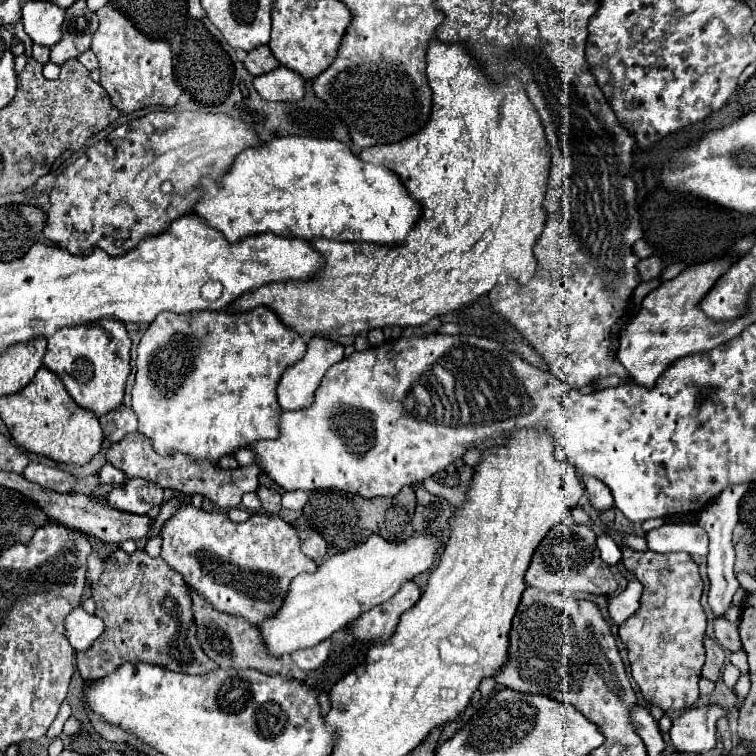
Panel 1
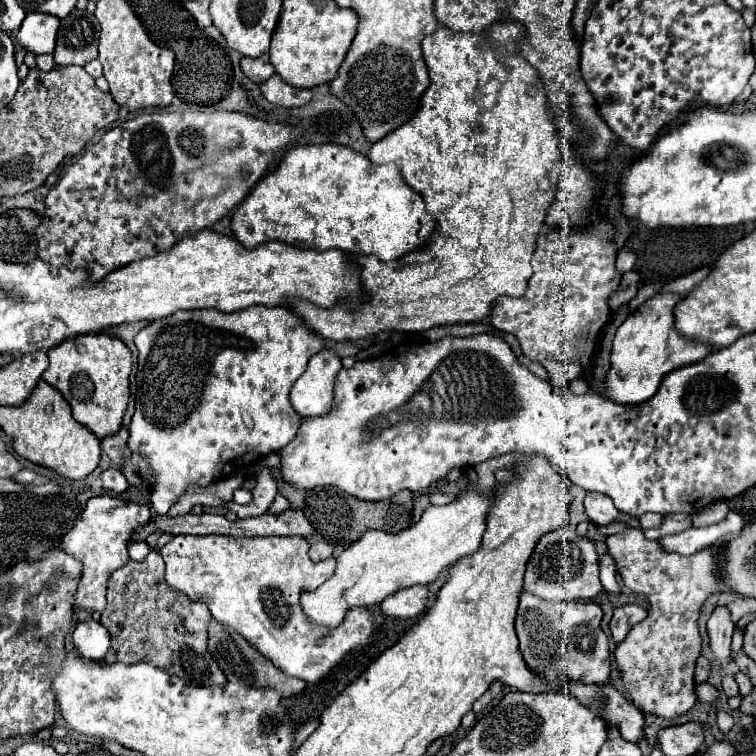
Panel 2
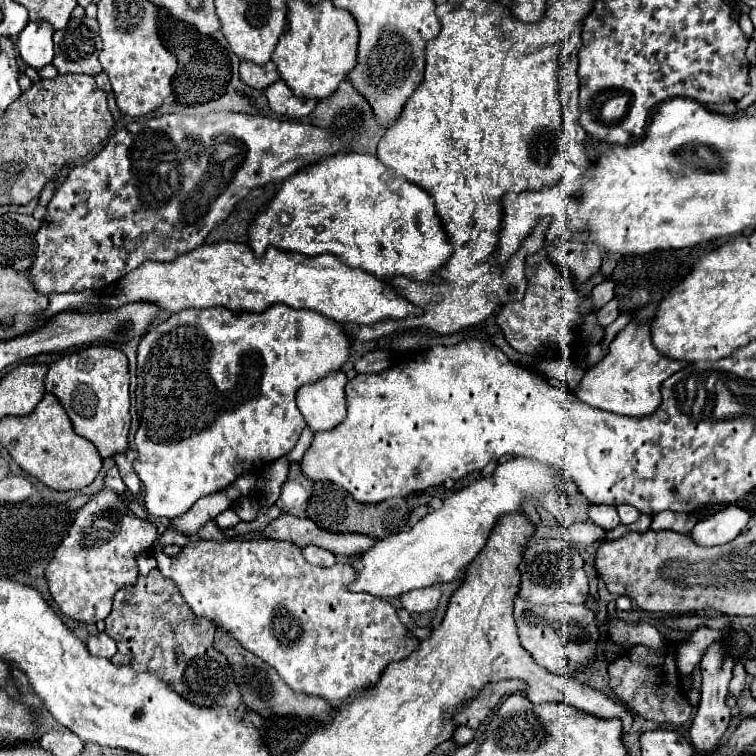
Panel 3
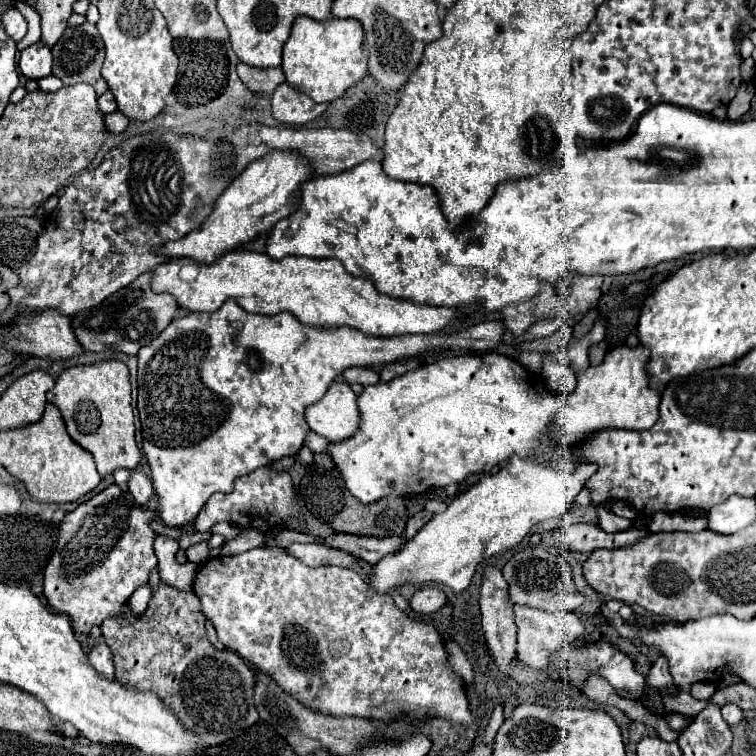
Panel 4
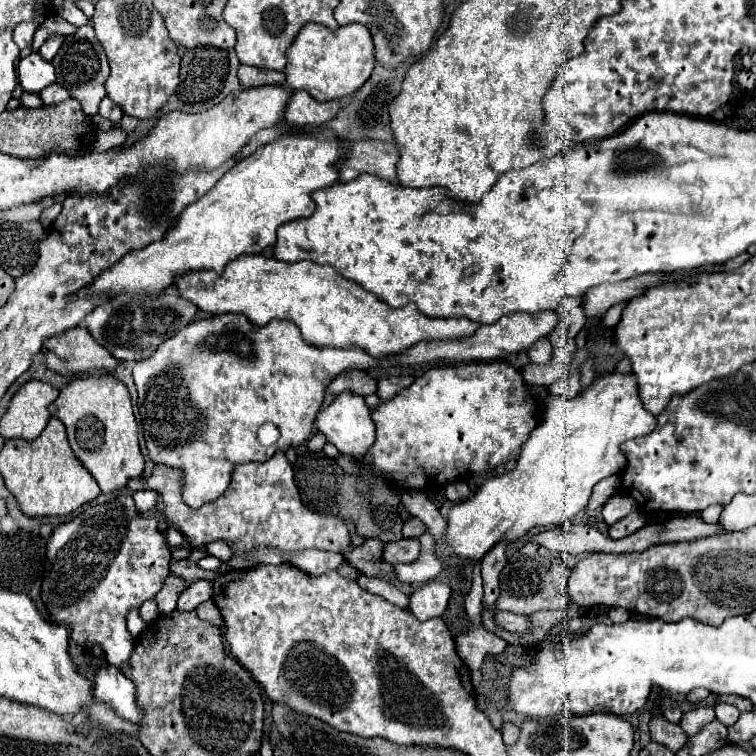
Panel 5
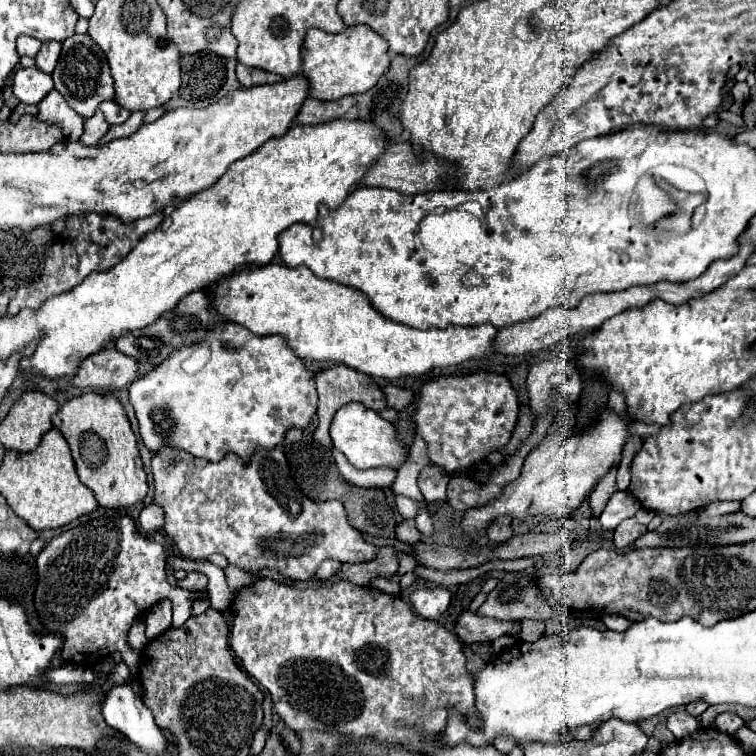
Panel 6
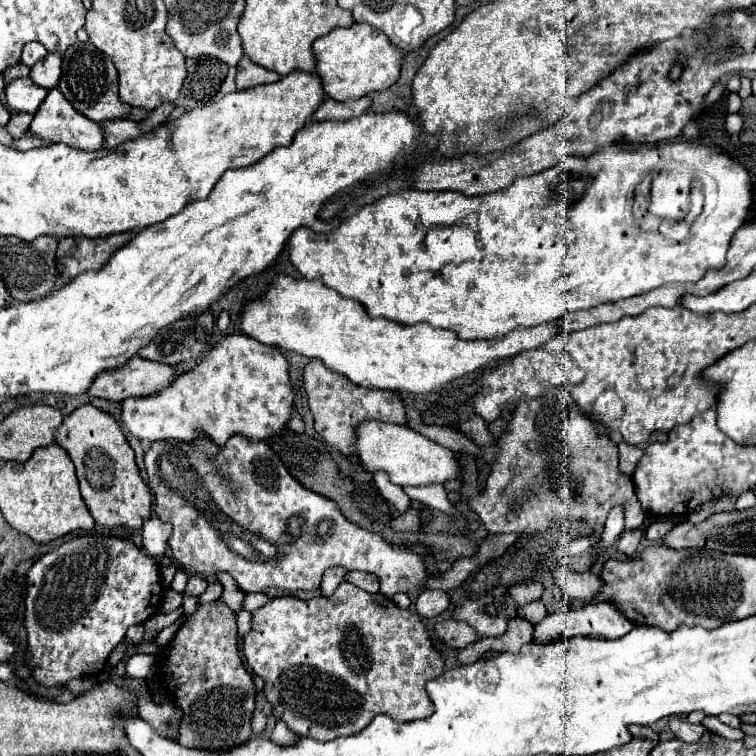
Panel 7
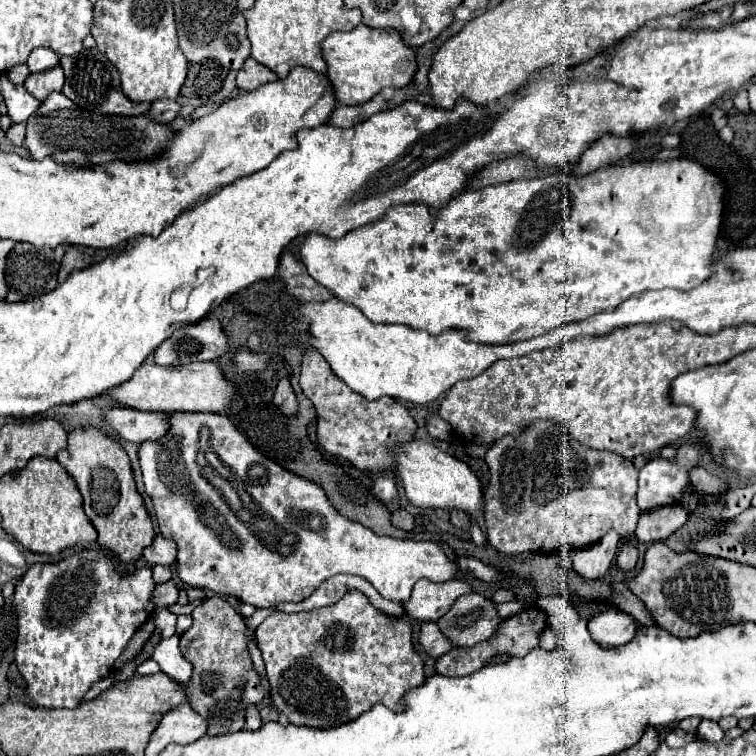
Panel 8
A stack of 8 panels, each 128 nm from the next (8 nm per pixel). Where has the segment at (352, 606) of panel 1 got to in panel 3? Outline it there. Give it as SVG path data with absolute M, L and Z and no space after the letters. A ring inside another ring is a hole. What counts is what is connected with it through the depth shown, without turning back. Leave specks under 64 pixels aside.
M512 458L500 464L492 476L475 480L444 500L440 510L426 514L408 532L382 538L370 552L358 556L352 562L358 570L358 578L350 584L350 590L378 598L394 598L432 584L454 582L462 578L468 564L484 550L490 532L502 516L522 514L526 512L526 504L540 506L542 498L552 490L560 492L554 470L524 458Z

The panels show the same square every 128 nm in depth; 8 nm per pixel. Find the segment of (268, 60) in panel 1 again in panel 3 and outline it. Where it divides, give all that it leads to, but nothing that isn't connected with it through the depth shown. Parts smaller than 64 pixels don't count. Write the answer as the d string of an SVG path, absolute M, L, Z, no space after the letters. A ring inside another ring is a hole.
M240 62L240 80L244 84L248 84L250 88L256 90L266 90L270 84L274 84L278 80L278 68L268 62L264 66L258 64L250 64L250 62Z

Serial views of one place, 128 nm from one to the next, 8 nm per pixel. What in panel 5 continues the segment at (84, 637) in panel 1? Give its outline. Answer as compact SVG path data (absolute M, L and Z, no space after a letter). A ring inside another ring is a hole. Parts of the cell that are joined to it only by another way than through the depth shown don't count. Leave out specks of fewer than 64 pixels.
M114 666L100 668L94 674L94 678L96 678L96 688L94 688L96 698L100 702L104 702L120 718L140 726L142 720L144 720L144 712L142 712L142 708L138 708L134 682L130 682Z

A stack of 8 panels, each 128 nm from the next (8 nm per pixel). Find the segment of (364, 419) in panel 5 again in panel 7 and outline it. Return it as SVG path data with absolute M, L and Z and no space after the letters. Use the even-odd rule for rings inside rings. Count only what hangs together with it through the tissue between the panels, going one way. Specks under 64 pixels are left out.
M366 422L358 428L358 458L364 470L386 470L398 486L432 486L446 484L460 476L460 466L452 450L428 440L408 426Z

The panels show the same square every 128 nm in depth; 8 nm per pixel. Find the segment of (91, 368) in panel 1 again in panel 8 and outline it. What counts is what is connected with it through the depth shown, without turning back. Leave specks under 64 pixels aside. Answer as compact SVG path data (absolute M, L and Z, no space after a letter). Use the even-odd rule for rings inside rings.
M82 428L68 434L68 446L58 452L56 460L76 482L84 498L84 512L98 532L98 544L122 564L134 564L142 556L142 550L152 544L154 530L144 500L136 490L124 448L94 428Z

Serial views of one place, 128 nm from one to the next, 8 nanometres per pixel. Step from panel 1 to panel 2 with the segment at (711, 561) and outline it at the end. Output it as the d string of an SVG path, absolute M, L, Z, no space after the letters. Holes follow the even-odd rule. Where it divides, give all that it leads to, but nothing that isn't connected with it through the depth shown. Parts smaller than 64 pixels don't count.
M714 502L706 506L700 514L694 516L694 524L714 524L720 522L730 512L730 506L726 502ZM716 608L710 616L708 624L708 638L710 638L710 650L714 654L714 662L718 668L728 668L730 664L730 640L734 634L734 622L730 620L730 614L726 608Z

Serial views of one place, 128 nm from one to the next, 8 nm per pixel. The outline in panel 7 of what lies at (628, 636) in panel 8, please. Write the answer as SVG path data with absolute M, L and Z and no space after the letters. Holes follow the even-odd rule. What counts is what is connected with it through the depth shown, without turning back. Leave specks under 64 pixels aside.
M598 602L598 604L592 604L592 606L584 606L580 610L547 615L540 624L536 624L534 640L540 644L548 644L548 642L571 638L578 636L578 634L594 636L594 638L606 638L606 640L618 640L618 638L626 636L632 628L634 628L634 624L618 608L614 608L614 604L608 604L608 602L600 604Z

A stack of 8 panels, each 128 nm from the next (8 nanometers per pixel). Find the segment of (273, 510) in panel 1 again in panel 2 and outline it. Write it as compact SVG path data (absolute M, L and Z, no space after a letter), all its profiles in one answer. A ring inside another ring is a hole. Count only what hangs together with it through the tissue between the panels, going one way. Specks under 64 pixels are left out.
M254 468L250 472L252 478L256 478L256 486L254 486L254 500L242 508L241 505L231 501L224 504L226 508L237 514L238 518L250 518L250 516L258 516L264 514L268 510L268 506L274 502L276 498L276 478L272 476L270 468Z

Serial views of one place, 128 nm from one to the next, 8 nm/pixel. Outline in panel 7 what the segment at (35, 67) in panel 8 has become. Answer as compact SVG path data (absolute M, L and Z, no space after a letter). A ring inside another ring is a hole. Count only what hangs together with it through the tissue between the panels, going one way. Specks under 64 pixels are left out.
M28 42L28 44L24 46L24 52L22 52L22 62L32 68L36 62L44 60L46 54L48 54L48 52L46 52L46 48L42 48L40 42Z

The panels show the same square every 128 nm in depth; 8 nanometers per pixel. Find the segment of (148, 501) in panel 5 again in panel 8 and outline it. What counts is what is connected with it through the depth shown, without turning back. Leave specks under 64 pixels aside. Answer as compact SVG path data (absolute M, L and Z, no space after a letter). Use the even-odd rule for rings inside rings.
M156 536L152 546L142 554L146 566L172 566L176 562L176 544L164 536Z

